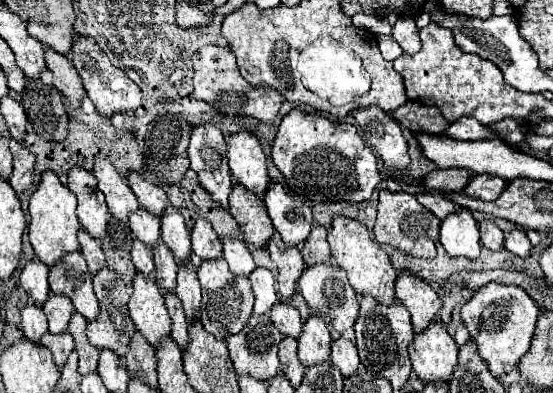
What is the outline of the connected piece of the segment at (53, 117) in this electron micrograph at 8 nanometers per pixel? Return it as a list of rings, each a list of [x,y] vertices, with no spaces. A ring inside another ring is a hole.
[[[26,79],[20,103],[24,107],[24,113],[26,113],[32,129],[38,135],[42,135],[48,141],[64,141],[66,139],[66,133],[68,133],[68,113],[66,113],[64,105],[62,105],[62,95],[60,95],[58,89],[46,85],[42,79]]]

